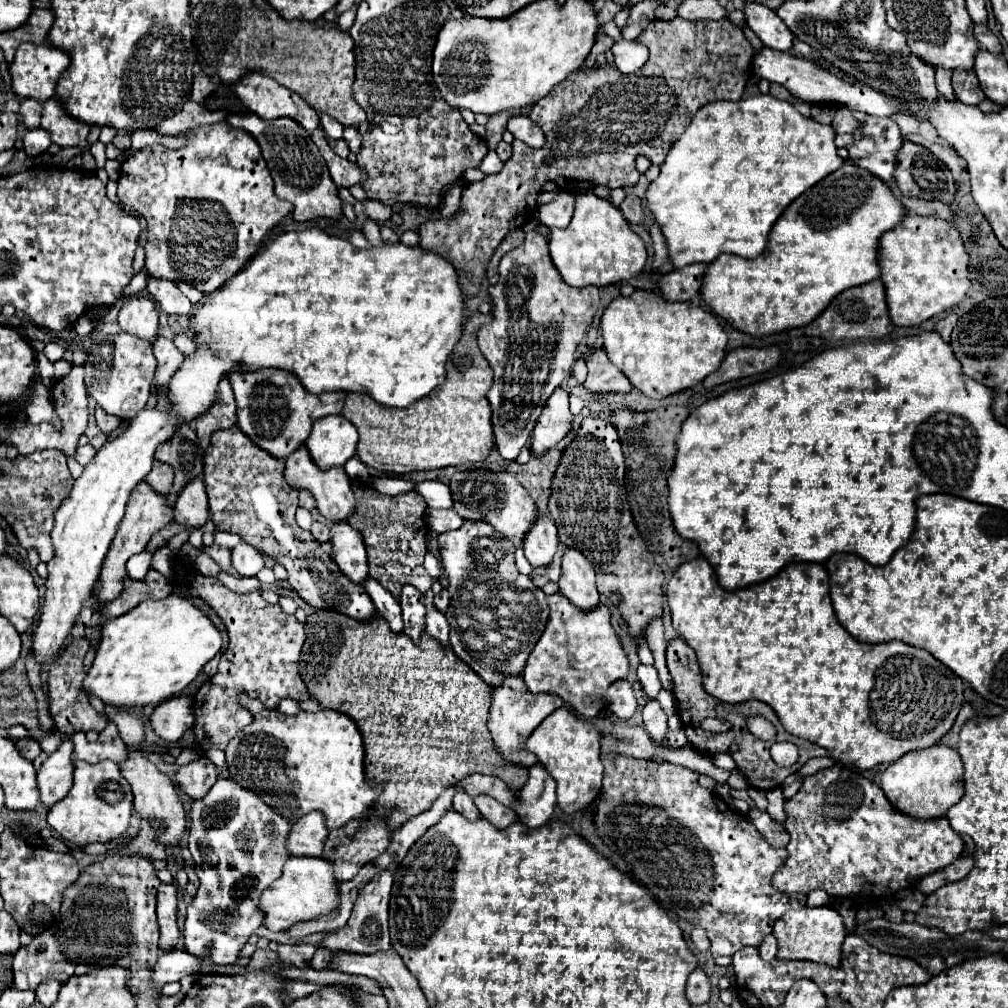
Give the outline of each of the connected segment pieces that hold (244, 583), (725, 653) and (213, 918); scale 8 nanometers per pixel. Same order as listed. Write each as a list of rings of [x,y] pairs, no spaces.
[[[220,572],[217,578],[226,585],[226,587],[236,593],[249,593],[260,590],[261,587],[260,580],[257,577],[244,577],[236,579],[234,576],[226,572]]]
[[[698,557],[698,559],[688,561],[676,569],[670,583],[666,585],[666,597],[668,597],[670,611],[672,611],[674,629],[696,651],[698,665],[702,671],[702,687],[706,693],[714,695],[718,701],[724,701],[724,703],[746,703],[750,699],[758,699],[758,701],[770,705],[774,709],[774,713],[778,715],[778,719],[782,721],[782,725],[786,727],[786,731],[824,747],[828,751],[828,757],[842,763],[842,765],[856,767],[856,769],[872,769],[874,765],[880,765],[880,763],[894,763],[910,751],[920,751],[920,749],[932,747],[952,729],[954,719],[962,707],[962,701],[964,701],[962,699],[962,689],[964,689],[962,679],[958,675],[954,675],[938,659],[934,659],[928,651],[904,645],[900,641],[898,643],[892,641],[892,643],[868,645],[868,643],[858,643],[854,637],[850,637],[850,633],[844,631],[844,627],[838,623],[838,619],[834,615],[832,601],[828,595],[828,573],[818,563],[790,563],[788,567],[784,567],[778,575],[774,575],[768,581],[762,581],[758,585],[738,589],[738,591],[724,591],[716,581],[710,563],[704,557]]]
[[[218,779],[216,785],[202,799],[192,801],[188,849],[196,861],[194,869],[200,885],[188,905],[188,915],[184,923],[184,949],[190,951],[190,955],[198,955],[212,965],[234,965],[240,959],[242,947],[248,943],[250,935],[262,925],[258,897],[274,879],[280,877],[280,871],[290,857],[284,845],[290,827],[292,823],[266,807],[258,793],[242,789],[230,779]]]

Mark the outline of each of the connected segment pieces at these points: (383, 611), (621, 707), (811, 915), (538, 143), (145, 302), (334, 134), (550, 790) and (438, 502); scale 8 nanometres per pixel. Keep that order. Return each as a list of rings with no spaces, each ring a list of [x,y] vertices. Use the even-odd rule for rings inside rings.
[[[366,579],[364,581],[364,589],[366,593],[372,597],[372,603],[378,609],[378,615],[384,617],[390,625],[390,629],[394,633],[402,633],[404,623],[402,623],[402,615],[400,615],[400,605],[394,599],[394,595],[390,595],[380,583],[376,583],[374,579]]]
[[[626,679],[614,681],[608,687],[606,693],[606,703],[608,703],[608,711],[614,713],[620,719],[630,719],[636,711],[636,697],[632,693],[632,685]]]
[[[802,907],[796,911],[788,911],[778,923],[774,923],[772,935],[778,939],[778,959],[784,961],[812,961],[812,963],[824,963],[836,967],[840,963],[840,947],[846,939],[844,923],[838,911],[832,907]]]
[[[526,115],[524,117],[512,117],[508,121],[508,131],[532,149],[542,149],[542,145],[546,145],[546,137],[544,137],[542,129]]]
[[[150,295],[128,299],[118,313],[118,325],[132,335],[154,341],[158,335],[158,307],[154,299]]]
[[[320,113],[320,123],[322,123],[322,129],[328,133],[328,137],[330,137],[330,139],[340,139],[340,137],[342,137],[344,127],[342,127],[336,119],[332,119],[332,117],[328,117],[328,115]]]
[[[542,765],[528,771],[528,781],[520,789],[518,799],[522,799],[522,803],[514,803],[512,809],[526,827],[542,827],[542,823],[548,823],[556,805],[556,783],[546,775]]]
[[[424,481],[416,485],[416,491],[426,499],[430,509],[450,509],[452,507],[452,493],[450,487],[440,481]]]

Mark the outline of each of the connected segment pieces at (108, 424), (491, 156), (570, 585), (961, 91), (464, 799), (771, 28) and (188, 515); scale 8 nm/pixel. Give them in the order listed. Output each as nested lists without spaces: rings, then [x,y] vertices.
[[[96,409],[94,415],[96,415],[96,425],[98,425],[98,429],[100,429],[104,435],[116,431],[116,429],[120,427],[120,423],[122,423],[122,419],[112,417],[112,415],[108,415],[108,413],[102,413],[102,409]]]
[[[488,151],[486,159],[484,159],[482,165],[480,165],[480,171],[482,171],[484,175],[492,175],[492,173],[498,173],[502,167],[504,167],[504,163],[498,159],[496,151]]]
[[[568,549],[562,559],[562,575],[558,587],[560,593],[568,597],[568,601],[580,611],[592,611],[596,605],[600,605],[594,567],[576,549]]]
[[[952,71],[952,87],[956,97],[966,105],[978,105],[986,97],[974,71]]]
[[[456,791],[456,795],[454,795],[454,811],[462,813],[468,821],[476,821],[480,817],[478,809],[474,807],[474,801],[464,791]]]
[[[748,3],[744,9],[748,27],[760,37],[764,47],[774,51],[790,51],[794,35],[782,23],[782,19],[768,7],[760,3]]]
[[[194,479],[178,495],[178,501],[174,505],[174,521],[184,527],[198,529],[206,525],[208,519],[210,519],[210,507],[204,481]]]

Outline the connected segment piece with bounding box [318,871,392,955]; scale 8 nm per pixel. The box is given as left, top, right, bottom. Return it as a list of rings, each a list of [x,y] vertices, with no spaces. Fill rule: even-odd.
[[[378,871],[370,883],[360,891],[352,915],[346,927],[326,933],[326,937],[318,943],[318,947],[326,947],[328,951],[346,951],[346,953],[360,953],[372,955],[378,951],[390,949],[390,935],[388,935],[388,903],[390,903],[390,889],[392,889],[392,873]]]

